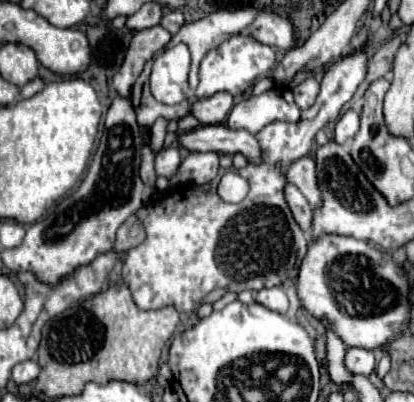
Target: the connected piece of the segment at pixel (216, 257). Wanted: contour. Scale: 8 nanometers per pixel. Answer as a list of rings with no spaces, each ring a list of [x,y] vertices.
[[[364,50],[344,56],[324,74],[316,104],[302,110],[298,122],[276,120],[276,124],[268,124],[256,134],[262,146],[262,162],[248,162],[236,170],[250,184],[248,196],[240,204],[220,200],[216,192],[220,172],[210,184],[170,188],[136,212],[146,228],[146,240],[126,252],[122,278],[140,310],[174,306],[178,312],[192,314],[200,304],[218,300],[226,290],[242,292],[278,286],[296,274],[298,258],[302,262],[306,256],[308,240],[284,200],[286,172],[292,162],[308,156],[316,132],[340,116],[342,106],[364,80],[366,66],[368,56]]]

